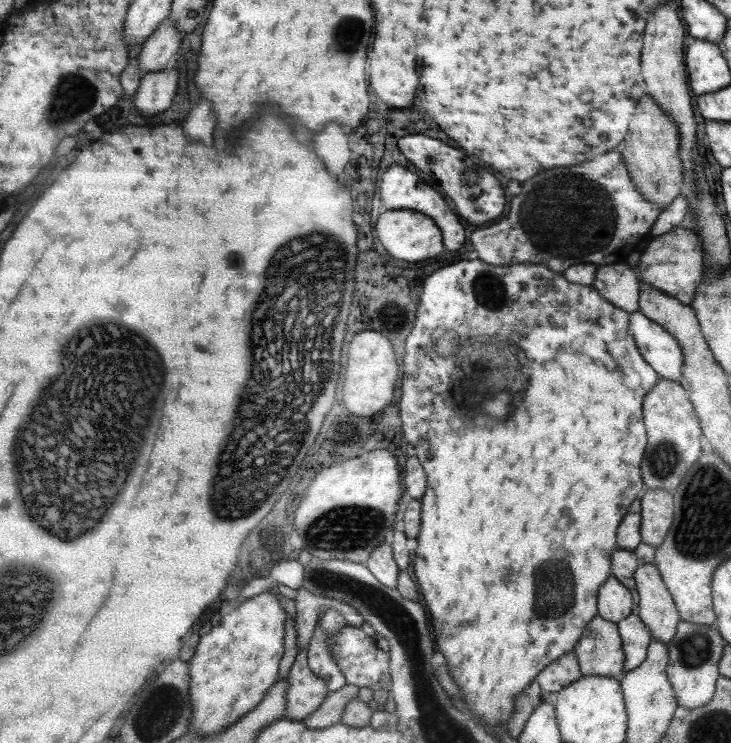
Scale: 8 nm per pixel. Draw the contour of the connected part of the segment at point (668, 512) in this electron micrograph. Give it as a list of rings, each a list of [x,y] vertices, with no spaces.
[[[646,489],[640,496],[643,511],[643,541],[650,546],[663,544],[675,518],[675,497],[666,489]]]

